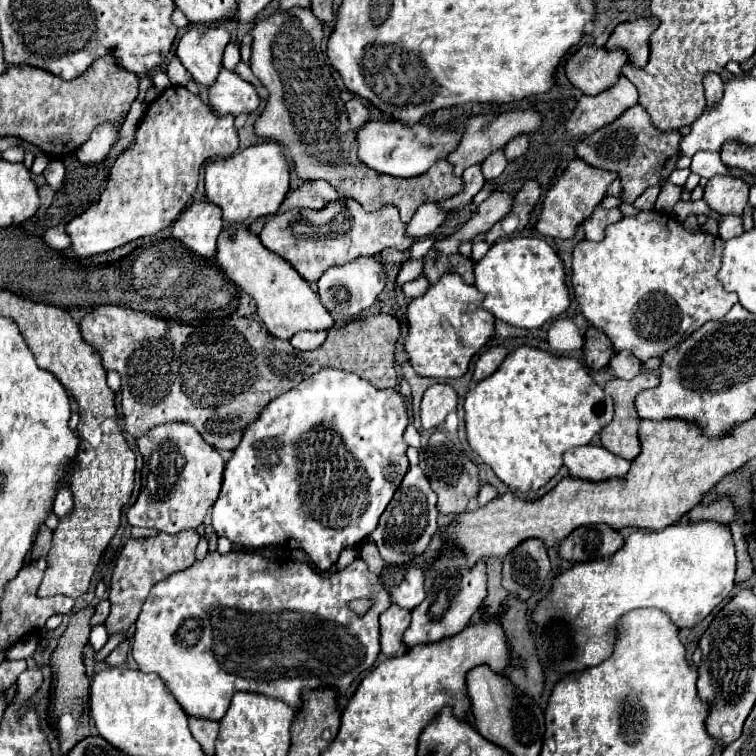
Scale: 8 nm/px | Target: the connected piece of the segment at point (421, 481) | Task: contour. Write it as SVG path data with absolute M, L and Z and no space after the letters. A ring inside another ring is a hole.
M410 466L400 488L396 490L396 496L390 500L388 508L380 516L378 528L368 538L376 542L380 556L388 566L404 566L428 548L432 536L438 532L436 520L438 520L436 494L432 492L424 472L418 466Z

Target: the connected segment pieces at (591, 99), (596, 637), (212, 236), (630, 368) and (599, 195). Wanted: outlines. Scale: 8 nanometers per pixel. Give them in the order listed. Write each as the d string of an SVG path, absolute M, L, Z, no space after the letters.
M620 76L608 90L596 96L582 96L574 108L574 114L568 118L566 128L574 136L588 136L616 120L634 104L638 104L638 92L626 76Z
M702 520L696 524L672 524L664 530L652 532L652 530L636 530L632 532L624 546L608 558L592 560L592 562L578 562L564 574L560 574L554 580L554 586L550 594L538 604L534 610L534 622L542 628L552 618L564 618L570 622L570 628L574 632L574 644L578 644L578 650L572 660L556 666L564 672L574 672L580 668L596 666L602 660L606 660L614 652L618 622L624 614L638 608L658 608L666 612L674 622L678 630L692 628L698 622L702 622L734 588L734 574L737 570L737 555L732 534L728 524L720 524L714 520Z
M192 202L184 214L178 216L172 236L202 258L216 256L216 240L224 228L222 212L212 202Z
M616 352L616 356L612 356L608 370L622 380L632 380L638 372L640 372L640 360L636 360L636 356L632 356L632 352Z
M578 158L570 160L562 176L558 176L546 190L546 196L538 214L538 222L536 222L538 234L550 236L550 238L562 238L562 240L572 238L576 232L576 226L582 224L594 212L594 208L604 198L608 184L614 178L616 178L614 172L592 168L584 160L578 160Z

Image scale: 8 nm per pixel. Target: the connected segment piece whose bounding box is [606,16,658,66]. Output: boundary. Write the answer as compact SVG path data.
M654 16L638 18L632 22L618 24L606 42L608 50L624 50L628 54L628 62L634 66L646 66L650 56L648 36L658 28L658 20Z

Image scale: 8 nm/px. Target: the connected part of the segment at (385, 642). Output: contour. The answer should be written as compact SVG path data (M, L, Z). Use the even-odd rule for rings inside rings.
M392 604L380 614L380 646L384 656L398 656L404 650L402 634L410 624L410 610Z

